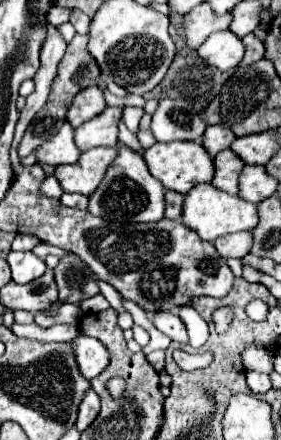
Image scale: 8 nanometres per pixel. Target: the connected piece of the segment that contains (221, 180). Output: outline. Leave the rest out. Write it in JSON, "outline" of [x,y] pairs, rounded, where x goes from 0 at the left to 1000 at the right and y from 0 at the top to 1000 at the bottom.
{"outline":[[[794,341],[794,345],[779,345],[779,350],[758,359],[758,368],[765,368],[765,400],[758,400],[751,418],[758,418],[765,427],[779,427],[779,432],[836,445],[836,441],[851,436],[851,432],[843,432],[851,391],[858,391],[865,377],[872,377],[865,364],[851,364],[851,359],[836,355],[836,345]]]}

